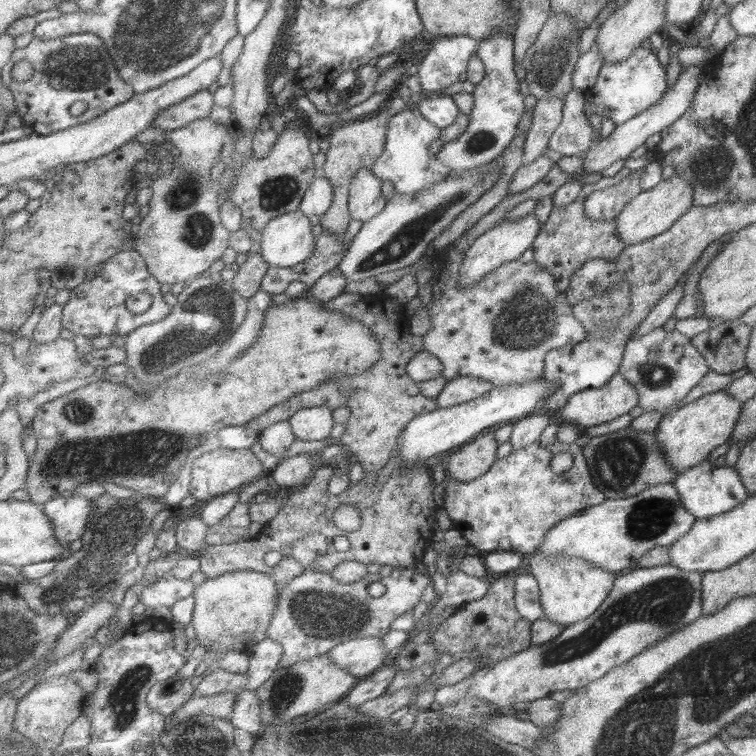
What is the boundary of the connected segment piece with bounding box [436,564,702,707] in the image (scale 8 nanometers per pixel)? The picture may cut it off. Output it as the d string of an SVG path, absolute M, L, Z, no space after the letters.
M669 564L651 568L635 566L633 569L619 572L607 596L593 614L579 622L569 624L567 628L563 627L562 632L553 640L541 644L531 643L525 650L520 650L491 667L479 668L469 678L453 686L440 688L436 694L437 706L458 704L465 695L475 695L478 699L498 707L511 706L515 702L530 702L555 691L573 691L584 684L589 684L605 676L607 672L613 670L614 666L626 664L628 660L646 648L683 629L699 617L701 614L701 581L702 573L685 572Z

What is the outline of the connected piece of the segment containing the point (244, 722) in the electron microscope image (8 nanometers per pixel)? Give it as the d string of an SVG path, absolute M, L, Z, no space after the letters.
M245 688L238 694L231 721L236 728L241 728L251 734L260 735L264 732L262 708L260 708L260 698L256 691Z

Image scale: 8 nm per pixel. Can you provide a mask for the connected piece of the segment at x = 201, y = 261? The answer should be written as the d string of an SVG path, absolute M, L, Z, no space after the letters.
M207 117L186 127L167 131L165 139L175 152L170 173L156 177L148 186L152 190L149 212L136 232L136 249L146 260L148 269L162 284L186 283L211 268L230 248L232 231L222 220L221 198L213 192L211 168L232 133L232 125L220 124Z

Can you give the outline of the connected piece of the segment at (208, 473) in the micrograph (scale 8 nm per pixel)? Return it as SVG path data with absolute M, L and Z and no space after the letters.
M218 448L200 456L192 465L189 494L198 502L213 501L216 497L243 488L266 474L267 469L251 449Z

